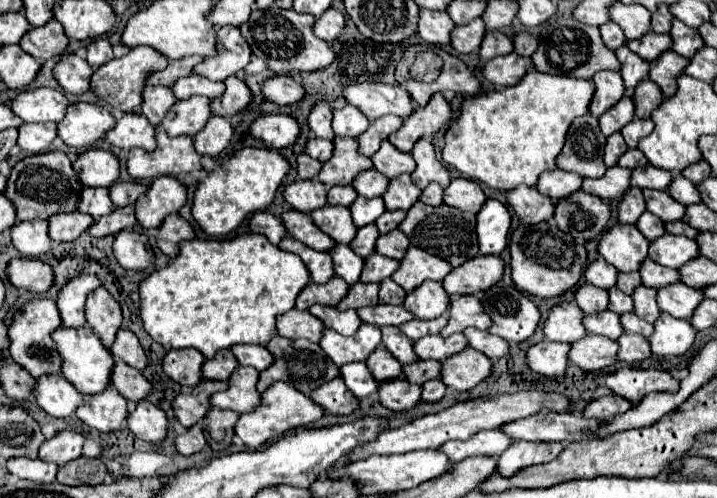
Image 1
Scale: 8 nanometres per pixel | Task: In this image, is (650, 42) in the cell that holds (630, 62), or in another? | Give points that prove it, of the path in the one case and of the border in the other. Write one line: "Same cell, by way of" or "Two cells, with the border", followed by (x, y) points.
Two cells, with the border (625, 45), (633, 53), (637, 53), (639, 57), (642, 57), (643, 59), (646, 59), (647, 61), (651, 62)

